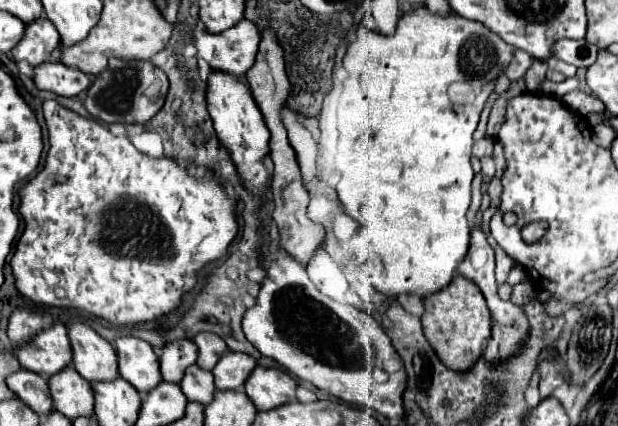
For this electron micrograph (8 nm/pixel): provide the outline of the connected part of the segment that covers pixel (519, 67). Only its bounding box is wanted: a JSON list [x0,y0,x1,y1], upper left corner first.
[506,50,534,80]

